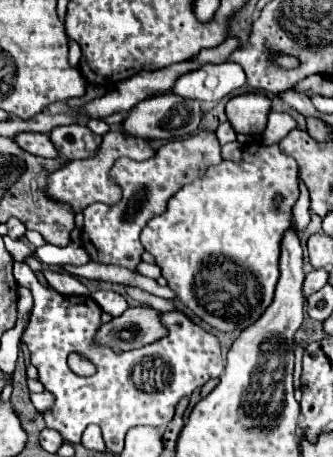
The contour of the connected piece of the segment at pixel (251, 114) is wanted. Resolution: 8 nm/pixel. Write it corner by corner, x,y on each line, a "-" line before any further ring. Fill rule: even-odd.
240,94
228,100
226,116
238,134
258,136
264,132
270,112
270,98
264,94

